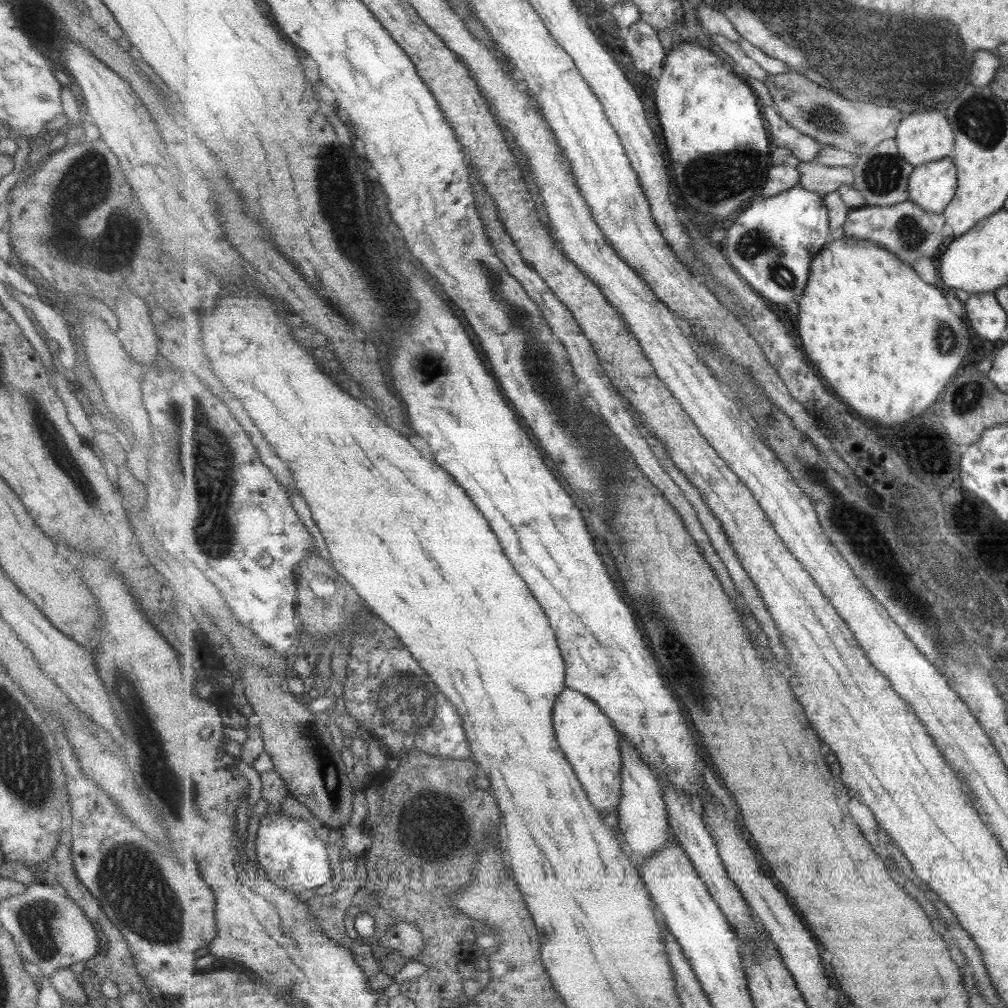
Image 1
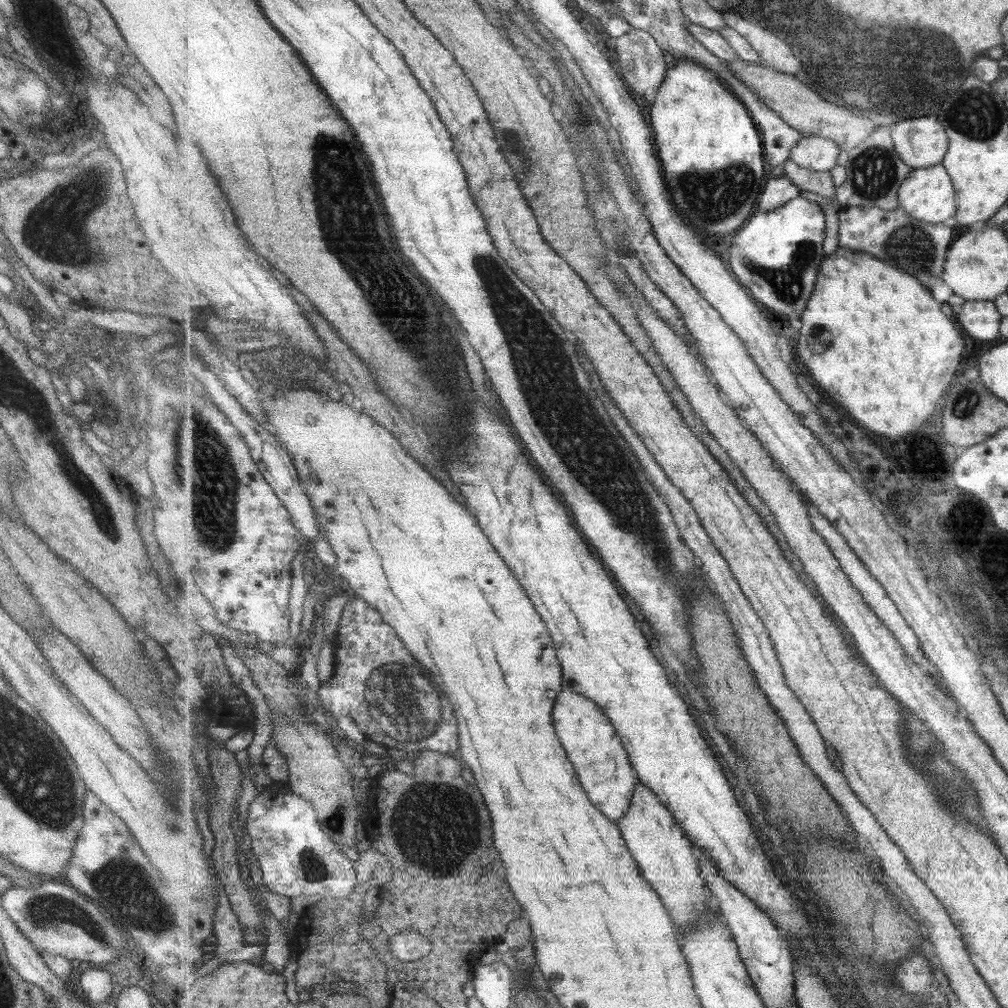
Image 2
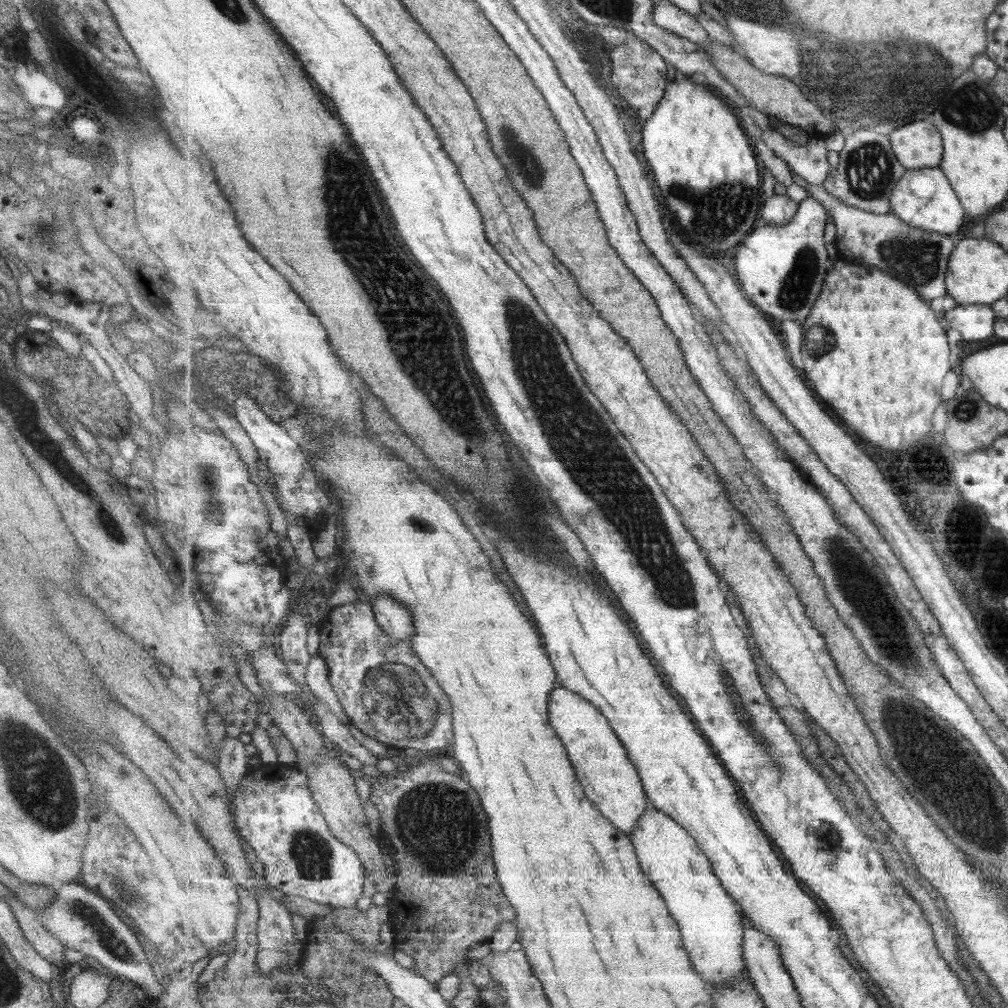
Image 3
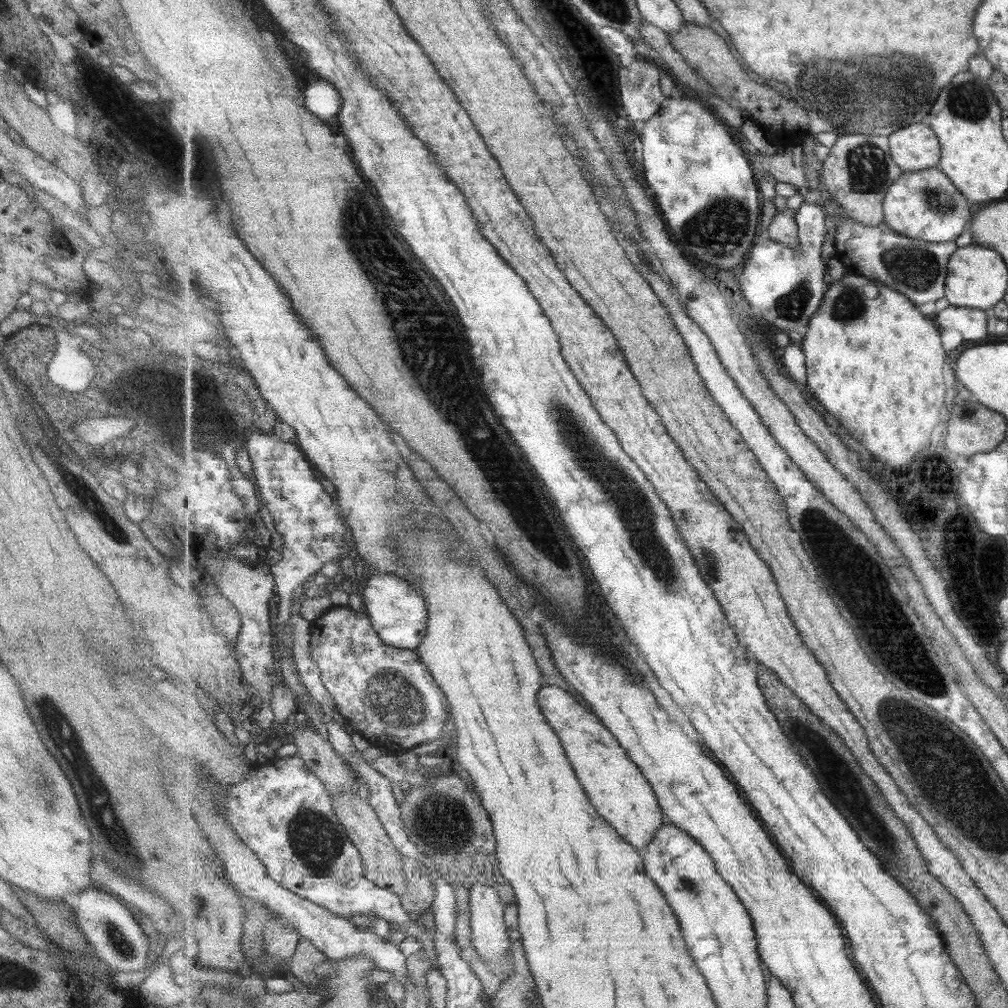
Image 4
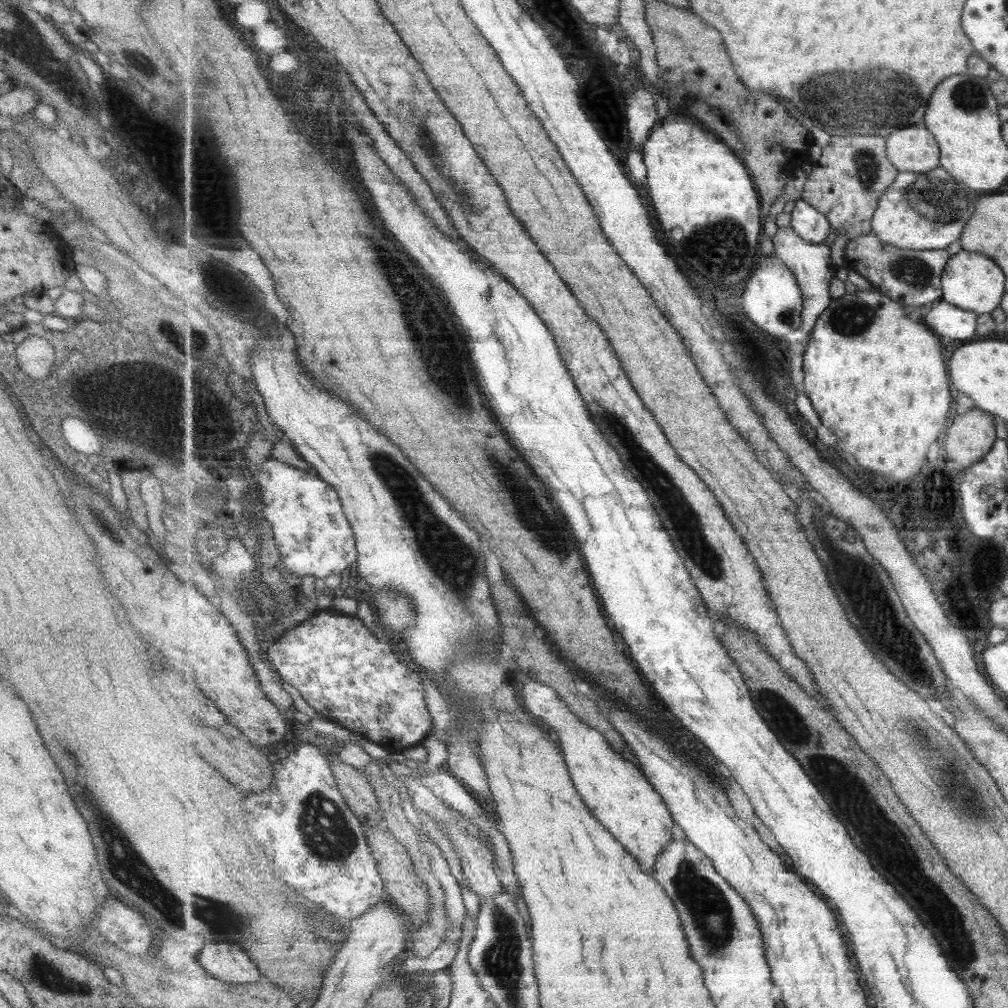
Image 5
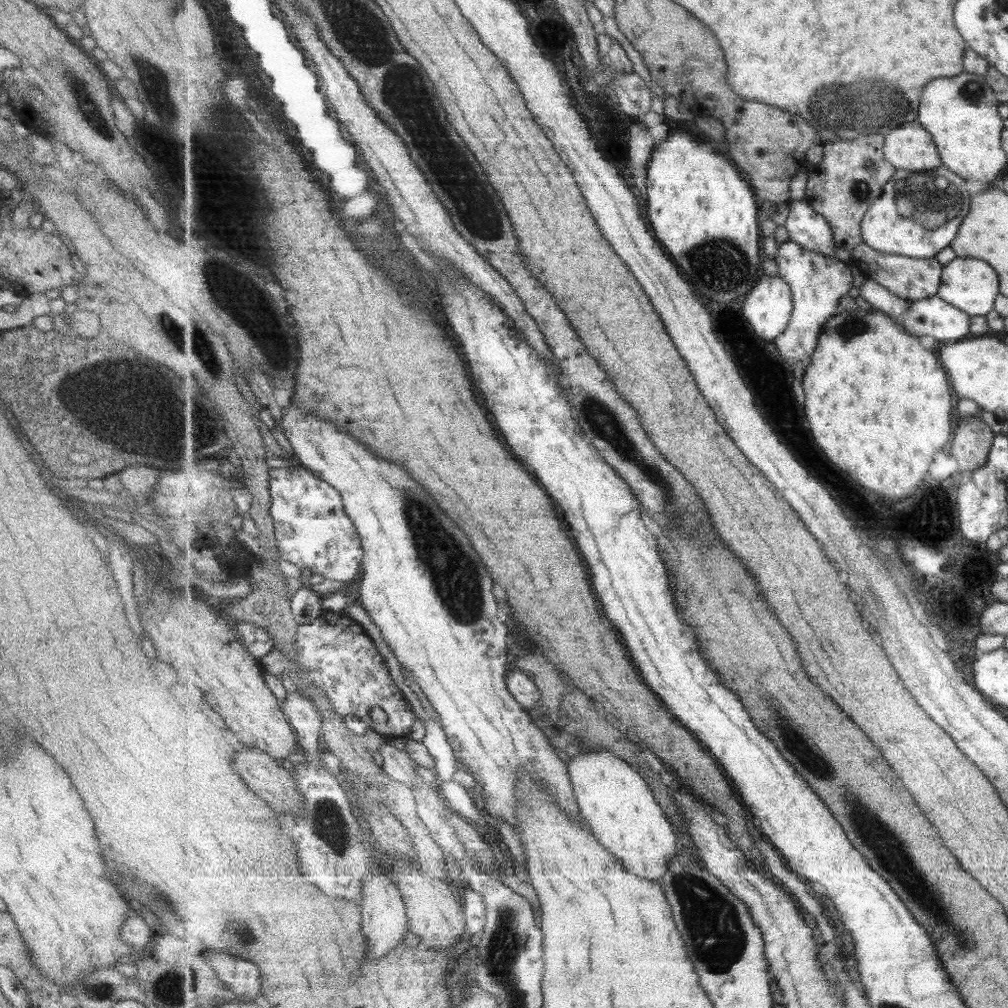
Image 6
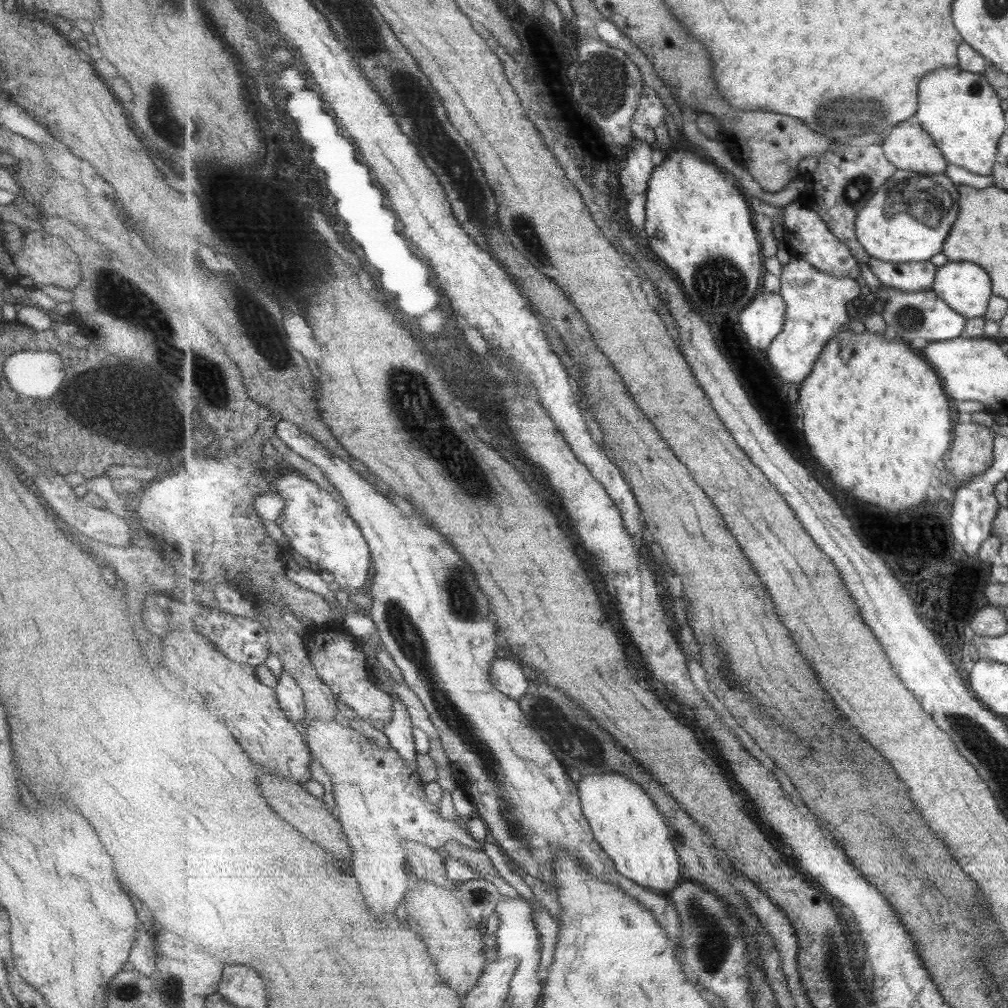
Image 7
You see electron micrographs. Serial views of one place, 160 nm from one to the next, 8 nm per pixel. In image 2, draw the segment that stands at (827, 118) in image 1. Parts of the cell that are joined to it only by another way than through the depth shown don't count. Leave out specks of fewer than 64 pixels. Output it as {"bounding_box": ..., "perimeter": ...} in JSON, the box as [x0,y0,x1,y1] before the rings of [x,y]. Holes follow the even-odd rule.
{"bounding_box":[727,59,879,152],"perimeter":[[[735,59],[727,62],[732,72],[748,87],[754,89],[762,101],[767,103],[791,128],[802,132],[805,137],[822,136],[834,140],[840,148],[849,152],[863,142],[879,124],[873,124],[866,116],[849,112],[845,108],[833,106],[831,102],[819,98],[811,88],[792,74],[776,71],[763,64]]]}

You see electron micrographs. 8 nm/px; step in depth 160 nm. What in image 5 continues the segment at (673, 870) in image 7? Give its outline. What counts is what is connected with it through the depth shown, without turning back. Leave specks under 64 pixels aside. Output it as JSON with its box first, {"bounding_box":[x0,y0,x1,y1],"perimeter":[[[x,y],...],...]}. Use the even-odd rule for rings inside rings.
{"bounding_box":[521,679,676,875],"perimeter":[[[530,679],[524,684],[521,701],[528,713],[545,722],[558,735],[571,778],[595,818],[642,864],[647,874],[653,875],[659,855],[673,841],[676,823],[662,794],[641,769],[611,748],[601,732],[571,713],[553,687]]]}

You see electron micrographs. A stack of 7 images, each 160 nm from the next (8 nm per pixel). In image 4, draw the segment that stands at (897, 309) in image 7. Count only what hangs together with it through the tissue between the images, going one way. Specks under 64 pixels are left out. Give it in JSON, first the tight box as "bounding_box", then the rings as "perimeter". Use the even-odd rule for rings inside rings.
{"bounding_box":[937,305,987,340],"perimeter":[[[949,305],[937,316],[939,326],[957,328],[965,340],[981,340],[987,336],[987,311]]]}

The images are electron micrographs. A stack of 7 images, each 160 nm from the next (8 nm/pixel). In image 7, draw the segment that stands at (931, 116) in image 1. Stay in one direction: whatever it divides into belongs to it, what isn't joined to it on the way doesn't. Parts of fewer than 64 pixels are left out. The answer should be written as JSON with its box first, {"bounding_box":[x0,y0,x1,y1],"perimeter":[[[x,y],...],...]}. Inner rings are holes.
{"bounding_box":[883,120,950,174],"perimeter":[[[906,120],[891,129],[884,139],[883,148],[886,157],[905,171],[945,174],[950,163],[930,132],[917,120]]]}

